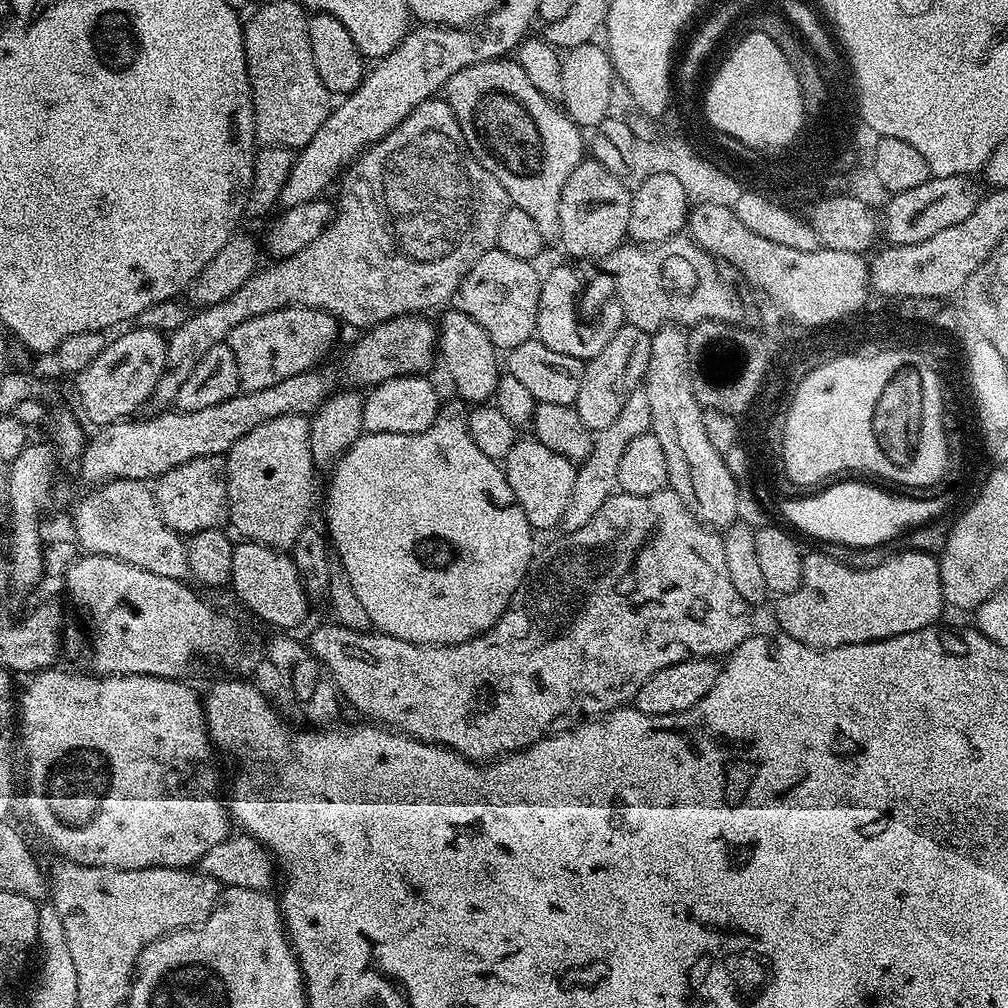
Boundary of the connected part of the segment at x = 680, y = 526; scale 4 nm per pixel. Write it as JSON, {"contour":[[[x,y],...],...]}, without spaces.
{"contour":[[[665,490],[658,494],[635,496],[629,492],[617,491],[616,495],[604,503],[602,510],[598,510],[598,514],[586,522],[586,526],[577,532],[564,534],[561,540],[554,541],[541,556],[539,553],[538,562],[533,563],[526,582],[512,595],[508,608],[500,615],[495,626],[486,629],[480,636],[464,640],[461,644],[411,644],[402,638],[385,636],[379,630],[359,632],[331,622],[314,629],[306,639],[306,647],[326,669],[330,680],[340,687],[341,694],[364,715],[361,717],[392,730],[399,729],[403,735],[410,736],[413,740],[450,748],[473,762],[491,762],[510,752],[520,752],[543,740],[545,736],[575,728],[589,718],[631,705],[638,690],[642,690],[645,682],[658,674],[658,670],[693,658],[727,657],[753,635],[752,612],[753,605],[747,604],[730,582],[730,573],[726,571],[723,535],[707,524],[700,523],[676,492]]]}

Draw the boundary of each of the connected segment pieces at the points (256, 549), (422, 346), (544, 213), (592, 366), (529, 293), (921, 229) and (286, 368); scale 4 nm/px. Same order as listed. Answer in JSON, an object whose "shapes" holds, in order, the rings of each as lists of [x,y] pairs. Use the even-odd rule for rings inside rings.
{"shapes":[[[[251,542],[237,543],[233,547],[232,553],[234,554],[234,562],[232,563],[230,588],[237,601],[241,605],[245,604],[258,619],[273,624],[276,630],[296,630],[292,628],[298,627],[308,616],[310,599],[291,555],[279,548],[267,548],[264,544],[253,544]]],[[[405,314],[367,329],[344,360],[344,376],[352,383],[349,385],[371,386],[395,376],[427,373],[427,368],[432,364],[432,355],[435,357],[438,352],[438,328],[433,321],[431,324],[424,319],[428,318],[420,314]]],[[[512,58],[483,60],[481,64],[466,66],[462,70],[458,70],[458,74],[454,74],[449,78],[442,92],[447,99],[450,110],[454,110],[454,114],[458,118],[458,126],[462,126],[462,138],[466,138],[474,158],[478,158],[478,162],[482,162],[482,166],[486,166],[486,170],[490,170],[490,174],[494,174],[494,178],[498,178],[498,182],[502,182],[502,186],[508,192],[509,201],[515,207],[526,210],[526,214],[530,214],[530,218],[534,218],[534,223],[538,226],[538,231],[542,234],[545,242],[559,241],[560,219],[558,218],[558,206],[562,202],[562,190],[566,186],[572,171],[580,165],[581,160],[585,159],[586,156],[586,136],[580,125],[574,123],[568,117],[568,113],[564,111],[559,103],[548,100],[542,94],[542,90],[538,90],[537,87],[533,86],[530,78],[526,78],[526,70],[522,70],[522,66]]],[[[626,322],[598,350],[598,354],[593,360],[587,361],[584,366],[584,377],[582,378],[582,390],[578,390],[575,408],[578,410],[578,418],[586,422],[586,426],[592,429],[593,433],[601,432],[614,418],[618,418],[618,413],[622,406],[626,406],[626,398],[634,394],[644,383],[644,375],[650,362],[650,346],[652,338],[649,332],[642,330],[639,323]]],[[[495,247],[464,275],[458,293],[459,307],[490,334],[490,342],[498,350],[522,346],[522,342],[536,336],[536,315],[540,301],[541,273],[536,273],[537,265],[531,260],[513,258],[501,248]]],[[[932,176],[914,190],[889,195],[884,212],[882,208],[883,239],[885,236],[889,245],[926,242],[926,238],[934,238],[934,234],[970,218],[982,199],[982,191],[972,180],[968,176]]],[[[279,308],[270,314],[250,318],[234,330],[230,330],[227,345],[234,350],[234,358],[240,371],[240,386],[245,392],[266,390],[282,378],[290,378],[299,372],[309,371],[319,356],[328,352],[336,336],[338,321],[320,308]]]]}

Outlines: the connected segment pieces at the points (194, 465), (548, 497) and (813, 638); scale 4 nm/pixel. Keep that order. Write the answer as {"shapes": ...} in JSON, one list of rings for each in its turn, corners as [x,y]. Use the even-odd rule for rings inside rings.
{"shapes":[[[[203,456],[166,470],[154,484],[156,505],[166,526],[175,532],[191,534],[224,528],[228,518],[228,462],[224,456]]],[[[535,438],[527,439],[517,439],[516,444],[510,446],[510,454],[506,454],[502,462],[504,476],[510,482],[510,490],[514,490],[514,498],[522,506],[533,529],[559,529],[566,508],[570,506],[570,494],[574,494],[577,465],[562,454],[550,450],[550,446],[542,446],[542,442]]],[[[907,550],[897,551],[897,556],[892,556],[889,560],[884,560],[881,564],[876,564],[873,568],[847,568],[844,564],[839,564],[832,556],[827,556],[824,552],[808,552],[804,558],[802,566],[802,582],[798,586],[798,590],[794,590],[790,594],[779,597],[780,605],[776,608],[776,620],[780,623],[779,631],[783,635],[794,638],[798,642],[802,642],[811,648],[837,648],[838,646],[846,646],[847,644],[866,644],[869,640],[885,640],[891,636],[898,634],[906,634],[914,630],[922,630],[923,628],[931,628],[937,623],[936,619],[940,616],[940,611],[945,611],[946,605],[944,595],[942,594],[942,582],[940,581],[940,562],[937,557],[930,554],[922,554],[921,552],[910,552]]]]}

